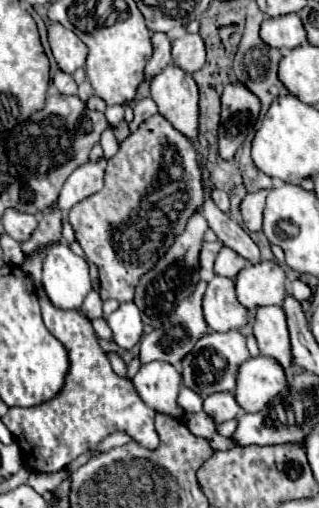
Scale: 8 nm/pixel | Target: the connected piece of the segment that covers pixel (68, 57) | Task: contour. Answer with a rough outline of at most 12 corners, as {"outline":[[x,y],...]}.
{"outline":[[58,22],[48,44],[62,72],[84,66],[86,44]]}

